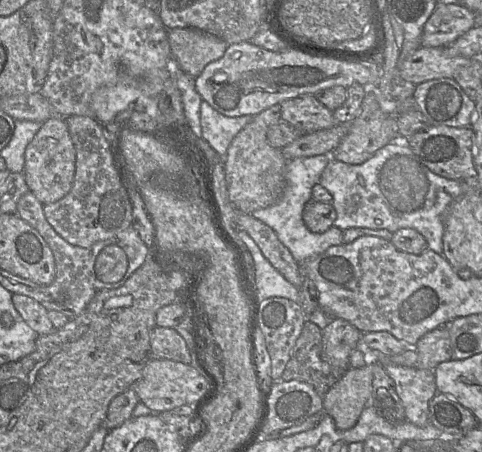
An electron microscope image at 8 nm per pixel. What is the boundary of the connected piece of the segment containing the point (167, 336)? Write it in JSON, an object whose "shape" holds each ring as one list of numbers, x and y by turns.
{"shape":[[156,326,150,333,152,358,191,364,191,353,184,338,172,327]]}

